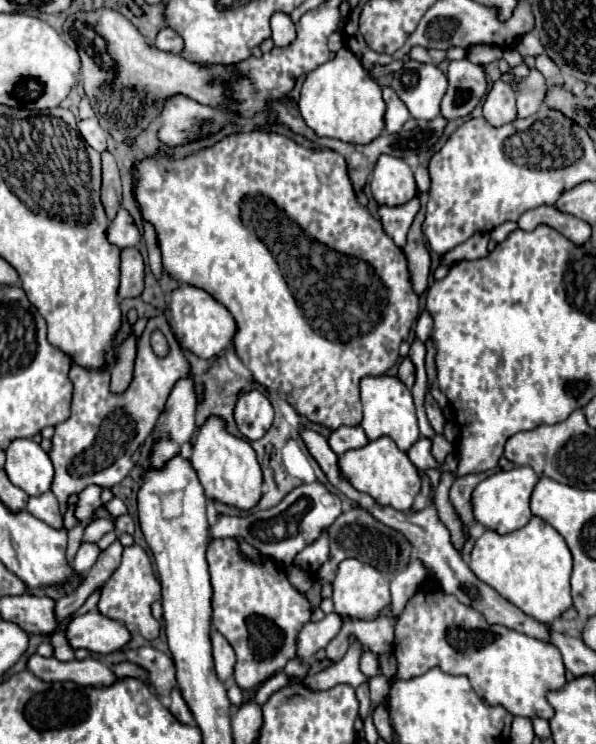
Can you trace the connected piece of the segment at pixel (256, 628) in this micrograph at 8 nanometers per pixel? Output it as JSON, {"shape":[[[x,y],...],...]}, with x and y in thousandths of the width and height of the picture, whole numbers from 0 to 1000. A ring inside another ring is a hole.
{"shape":[[[393,723],[356,726],[346,745],[356,785],[356,841],[386,863],[396,876],[393,911],[406,927],[473,901],[487,884],[497,884],[497,852],[520,833],[523,815],[480,777],[453,750],[440,758],[409,753],[396,739]]]}

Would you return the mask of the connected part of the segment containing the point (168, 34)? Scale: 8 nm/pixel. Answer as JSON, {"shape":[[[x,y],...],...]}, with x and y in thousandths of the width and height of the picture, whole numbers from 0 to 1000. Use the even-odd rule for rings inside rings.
{"shape":[[[275,38],[268,40],[268,46],[258,54],[258,62],[275,67],[275,70],[292,70],[302,73],[309,67],[309,54],[302,46],[295,46],[289,38]]]}

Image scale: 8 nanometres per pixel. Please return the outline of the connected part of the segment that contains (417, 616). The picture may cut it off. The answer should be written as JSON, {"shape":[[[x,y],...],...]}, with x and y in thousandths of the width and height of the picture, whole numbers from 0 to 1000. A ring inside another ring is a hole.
{"shape":[[[708,790],[685,806],[664,839],[664,887],[668,911],[695,911],[735,895],[748,906],[782,909],[819,946],[846,949],[859,962],[879,965],[926,965],[916,930],[950,919],[946,890],[930,868],[839,839],[819,839],[802,820],[779,815],[742,790]]]}

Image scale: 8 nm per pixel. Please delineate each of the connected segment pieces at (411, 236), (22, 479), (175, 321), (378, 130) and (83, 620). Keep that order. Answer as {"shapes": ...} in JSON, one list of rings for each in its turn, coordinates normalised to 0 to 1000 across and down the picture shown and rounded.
{"shapes":[[[[710,259],[705,263],[705,285],[698,288],[688,312],[685,312],[685,325],[674,333],[674,339],[681,341],[685,349],[685,363],[688,363],[688,379],[691,379],[691,390],[698,395],[708,395],[718,384],[718,371],[721,371],[721,341],[718,333],[711,328],[711,317],[708,317],[708,298],[713,296],[715,277],[718,272],[718,261]]],[[[27,591],[13,599],[7,634],[13,645],[47,667],[67,667],[84,659],[91,642],[81,610],[54,591]]],[[[302,382],[289,392],[285,425],[289,425],[289,444],[299,454],[299,460],[322,476],[352,484],[352,481],[369,478],[376,470],[389,468],[389,457],[396,452],[396,430],[349,392],[315,384],[315,382]]],[[[570,65],[557,81],[537,86],[513,102],[500,145],[530,183],[550,183],[587,194],[617,194],[644,177],[641,118],[611,97],[584,65]]],[[[158,820],[138,828],[121,828],[111,844],[111,860],[121,874],[144,871],[161,879],[185,879],[215,866],[218,849],[205,836],[178,831]]]]}

